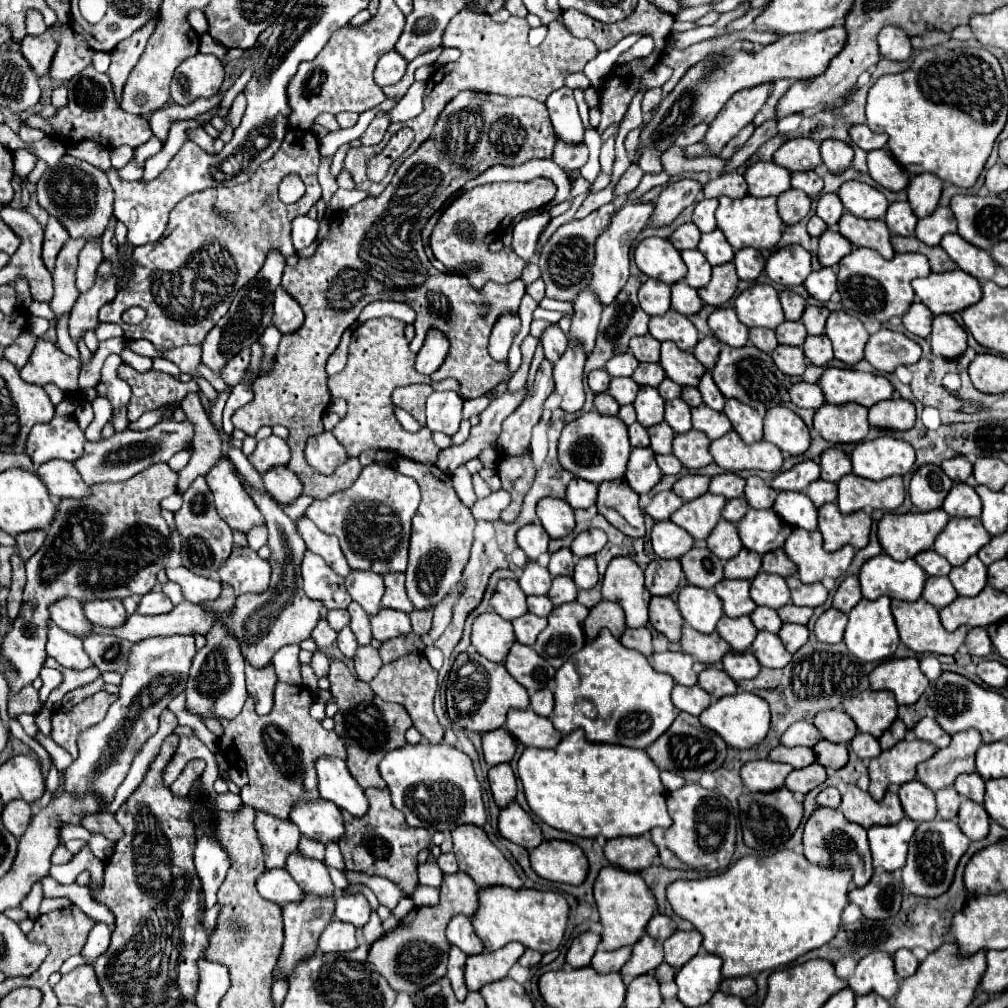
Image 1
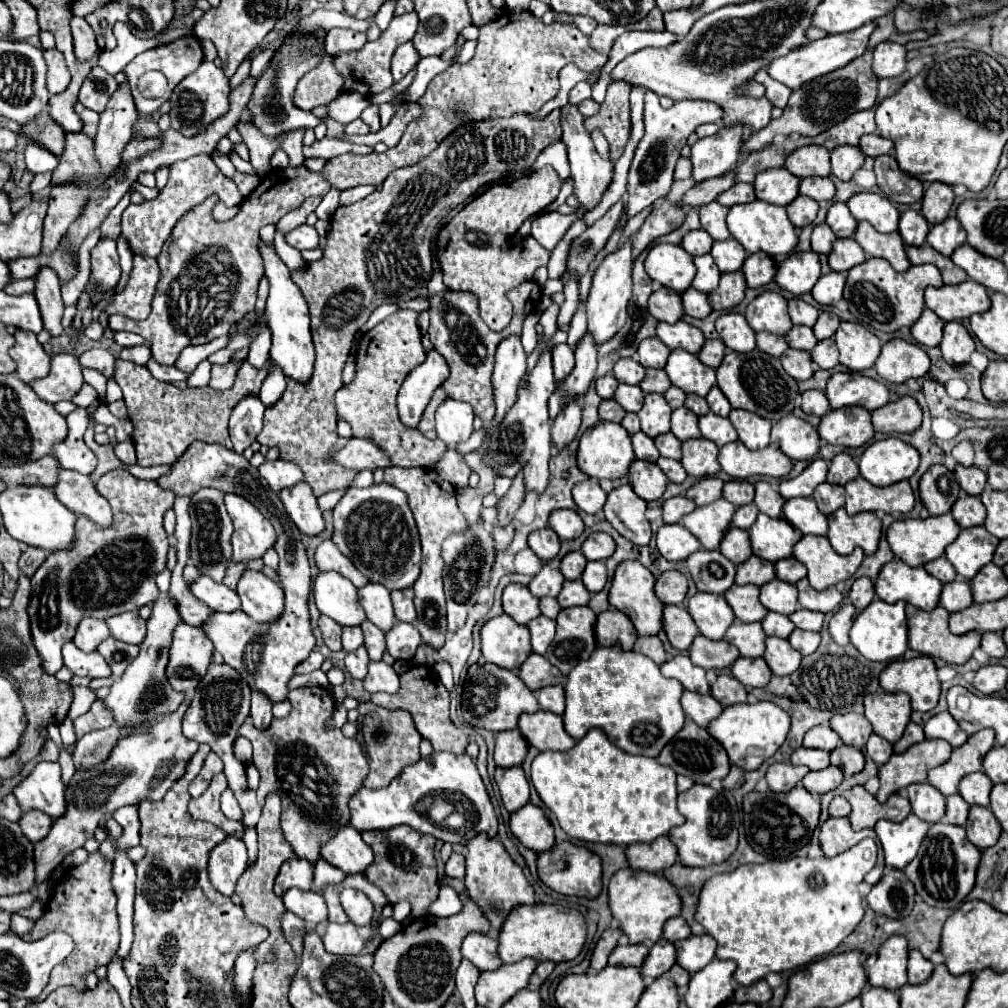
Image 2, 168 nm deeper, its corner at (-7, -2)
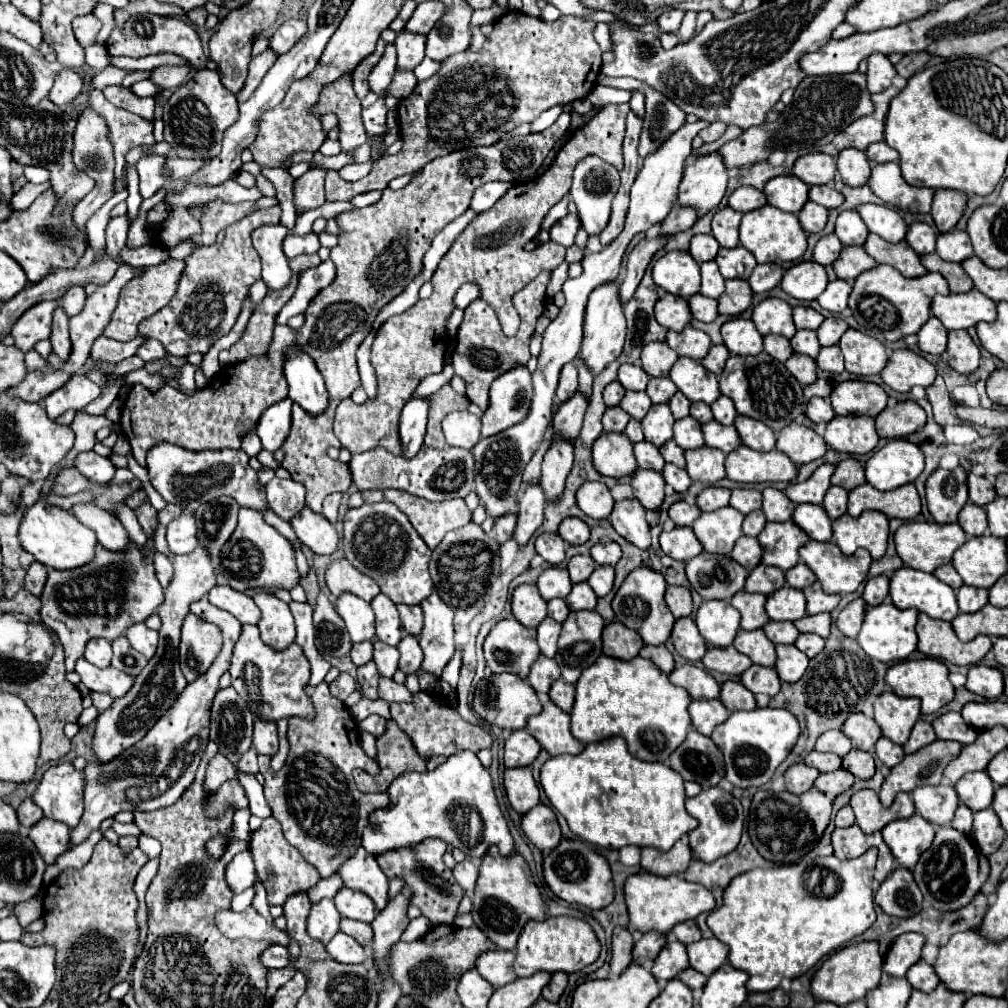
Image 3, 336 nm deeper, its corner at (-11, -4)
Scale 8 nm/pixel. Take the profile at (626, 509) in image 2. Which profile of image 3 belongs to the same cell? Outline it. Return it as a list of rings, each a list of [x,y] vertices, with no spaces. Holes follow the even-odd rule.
[[[635,498],[615,502],[609,522],[631,544],[643,550],[651,546],[651,534],[649,534],[649,524],[645,520],[645,508]]]

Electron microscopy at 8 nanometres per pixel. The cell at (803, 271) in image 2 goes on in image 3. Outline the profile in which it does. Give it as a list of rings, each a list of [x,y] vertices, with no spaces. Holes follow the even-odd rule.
[[[799,262],[791,266],[783,280],[781,288],[797,300],[815,300],[827,286],[827,272],[817,262]]]

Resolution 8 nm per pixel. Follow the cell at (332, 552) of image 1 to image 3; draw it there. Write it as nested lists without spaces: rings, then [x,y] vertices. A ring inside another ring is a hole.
[[[345,558],[333,562],[327,568],[325,580],[327,580],[327,586],[333,592],[333,596],[351,592],[351,594],[363,598],[365,602],[371,602],[381,592],[381,588],[377,586],[377,582],[373,578],[359,574],[359,570],[355,570]]]

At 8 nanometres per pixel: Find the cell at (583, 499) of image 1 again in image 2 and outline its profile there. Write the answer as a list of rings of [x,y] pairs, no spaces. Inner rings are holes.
[[[591,478],[585,482],[579,482],[573,488],[573,500],[575,500],[577,508],[587,514],[597,514],[603,508],[605,498],[607,498],[607,494],[599,486],[599,482],[591,480]]]

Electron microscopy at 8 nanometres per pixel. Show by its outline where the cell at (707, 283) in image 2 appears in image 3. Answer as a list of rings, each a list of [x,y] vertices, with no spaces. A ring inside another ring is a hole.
[[[703,262],[701,264],[701,294],[709,298],[719,298],[725,290],[725,280],[717,268],[717,262]]]

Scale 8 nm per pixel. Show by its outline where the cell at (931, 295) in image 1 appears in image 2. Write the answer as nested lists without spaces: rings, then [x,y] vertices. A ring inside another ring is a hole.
[[[965,280],[961,284],[943,284],[941,288],[929,286],[925,290],[925,304],[943,322],[969,318],[971,314],[985,312],[991,306],[987,288],[973,280]]]

